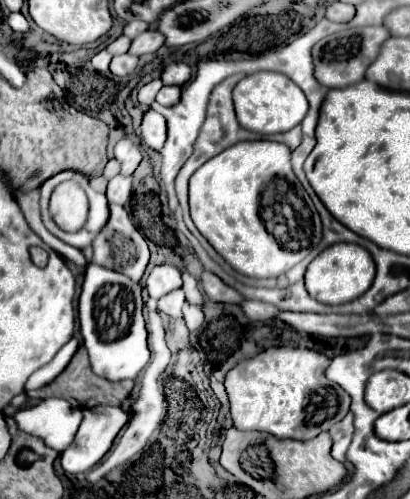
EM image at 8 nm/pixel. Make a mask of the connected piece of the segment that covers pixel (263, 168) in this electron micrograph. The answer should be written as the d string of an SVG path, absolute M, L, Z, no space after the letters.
M243 141L209 159L189 181L189 207L195 227L241 275L255 279L279 277L307 255L305 249L285 251L275 237L267 233L259 215L261 191L277 177L297 181L291 169L291 149L275 141Z

